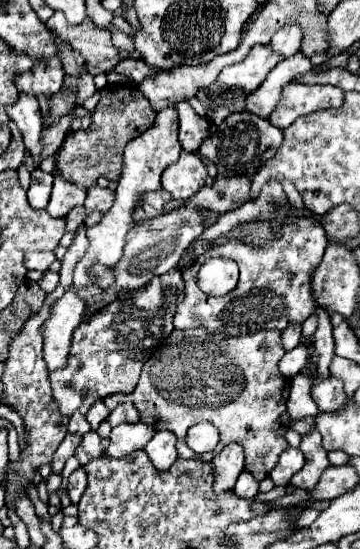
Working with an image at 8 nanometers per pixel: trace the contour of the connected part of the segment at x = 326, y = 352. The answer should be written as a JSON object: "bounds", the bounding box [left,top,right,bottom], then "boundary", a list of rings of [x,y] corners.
{"bounds":[313,307,335,377],"boundary":[[[317,307],[315,315],[319,317],[319,327],[313,335],[313,347],[315,347],[315,355],[317,355],[317,375],[319,377],[329,377],[329,365],[331,359],[335,357],[335,341],[333,341],[333,325],[331,325],[331,317],[325,309]]]}

